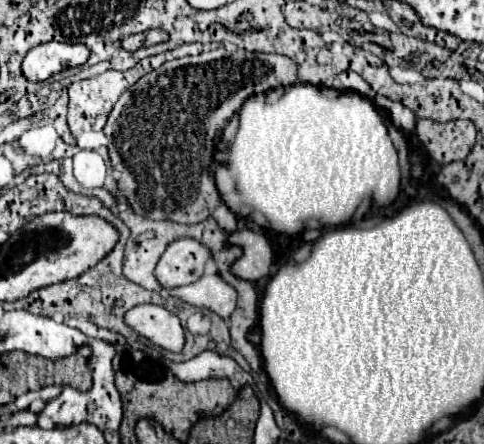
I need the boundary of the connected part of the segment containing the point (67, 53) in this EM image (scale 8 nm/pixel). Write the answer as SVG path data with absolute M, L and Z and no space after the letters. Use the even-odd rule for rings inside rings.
M47 42L39 44L23 60L23 74L29 82L41 82L65 68L81 66L89 60L91 50L85 44Z

